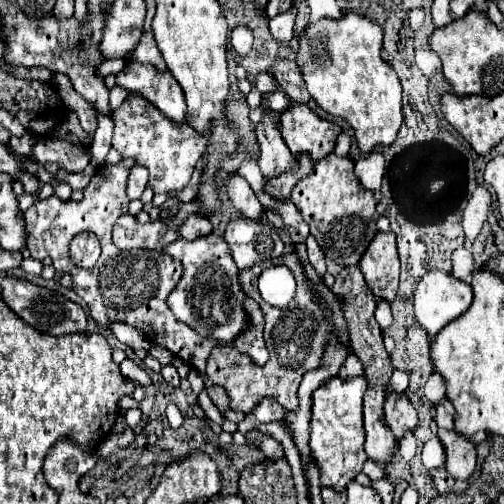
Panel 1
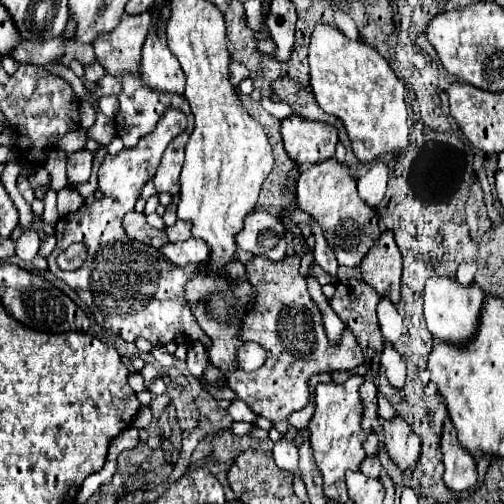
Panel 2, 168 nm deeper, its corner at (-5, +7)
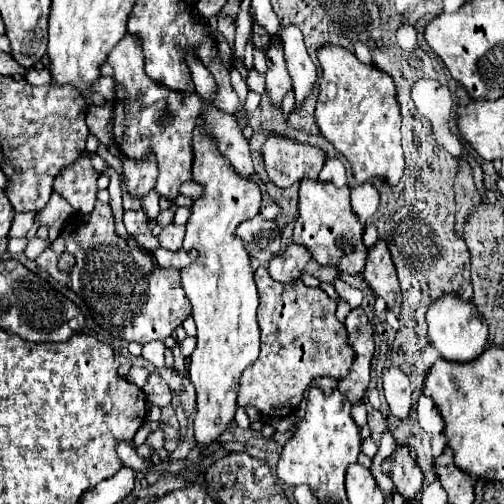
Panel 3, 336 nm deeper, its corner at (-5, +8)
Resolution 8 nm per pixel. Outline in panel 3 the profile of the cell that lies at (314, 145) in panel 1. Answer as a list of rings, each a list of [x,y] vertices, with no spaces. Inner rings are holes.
[[[269,136],[261,154],[269,180],[279,188],[289,188],[303,178],[317,180],[325,164],[325,154],[319,148],[279,136]]]

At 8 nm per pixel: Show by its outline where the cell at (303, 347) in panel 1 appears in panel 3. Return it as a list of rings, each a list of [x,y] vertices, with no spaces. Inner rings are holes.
[[[261,266],[255,272],[255,284],[259,290],[259,308],[257,308],[257,322],[261,328],[261,354],[241,376],[241,390],[239,390],[239,406],[255,406],[267,418],[285,418],[291,416],[303,400],[305,390],[317,378],[329,376],[341,380],[347,376],[351,368],[351,360],[355,358],[351,346],[347,344],[347,332],[343,322],[335,316],[335,300],[331,300],[321,288],[309,288],[301,280],[297,282],[275,282],[267,268]]]

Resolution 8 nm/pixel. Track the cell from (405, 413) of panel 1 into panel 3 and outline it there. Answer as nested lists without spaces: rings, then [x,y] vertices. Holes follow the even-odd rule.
[[[397,448],[385,462],[383,472],[393,480],[395,492],[399,492],[407,502],[415,502],[417,494],[421,492],[423,474],[415,460],[409,454],[409,448]]]

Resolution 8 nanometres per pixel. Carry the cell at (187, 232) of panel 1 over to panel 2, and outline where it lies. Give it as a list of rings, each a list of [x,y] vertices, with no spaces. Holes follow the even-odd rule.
[[[177,219],[177,223],[171,227],[165,227],[165,231],[169,235],[169,241],[185,241],[191,237],[191,221]]]

